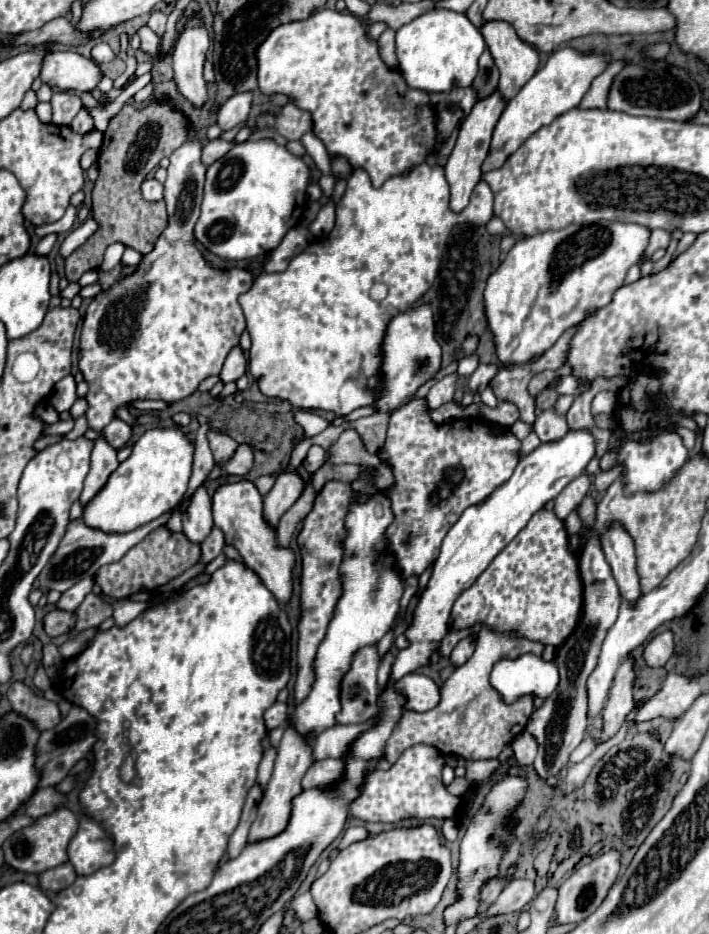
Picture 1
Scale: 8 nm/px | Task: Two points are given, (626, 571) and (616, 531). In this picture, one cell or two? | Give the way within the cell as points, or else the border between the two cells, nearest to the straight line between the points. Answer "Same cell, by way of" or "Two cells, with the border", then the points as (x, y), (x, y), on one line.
Same cell, by way of (622, 551)

